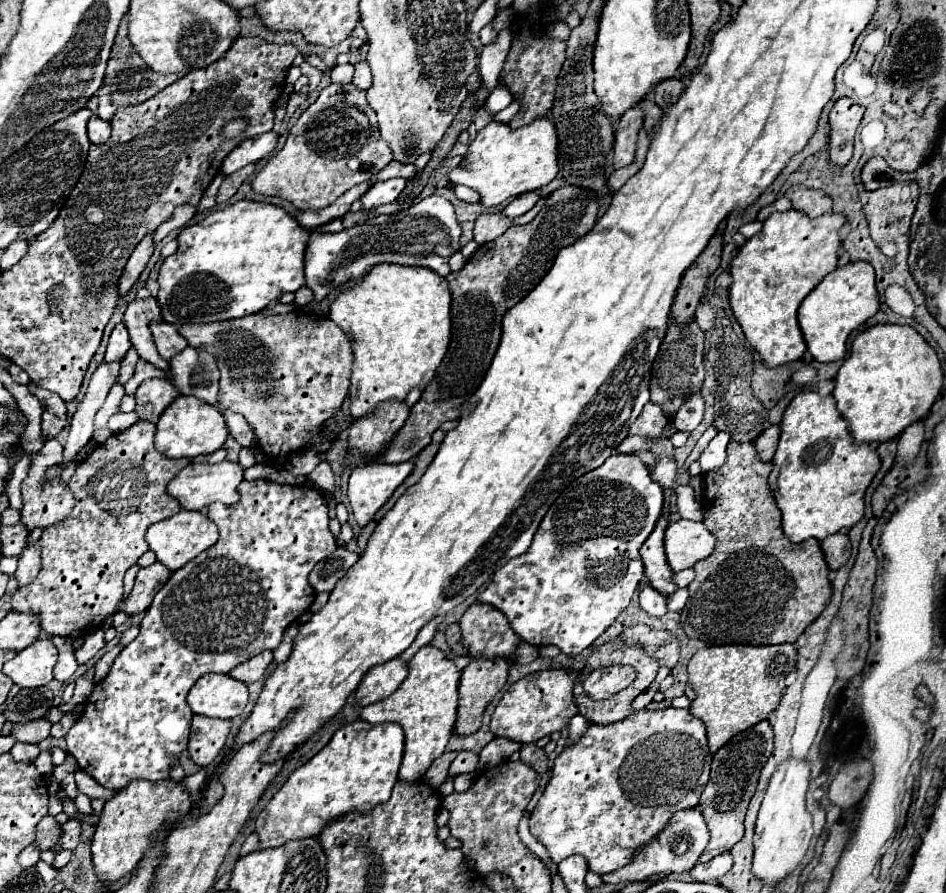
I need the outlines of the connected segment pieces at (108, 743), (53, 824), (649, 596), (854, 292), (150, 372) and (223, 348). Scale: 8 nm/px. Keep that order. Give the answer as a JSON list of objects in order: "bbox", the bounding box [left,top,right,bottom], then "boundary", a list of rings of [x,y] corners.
[{"bbox":[65,481,337,791],"boundary":[[[243,481],[239,485],[239,493],[241,493],[241,501],[235,503],[235,505],[213,503],[213,505],[207,507],[207,517],[219,529],[217,543],[211,545],[209,549],[205,549],[201,555],[197,555],[189,563],[185,563],[181,569],[177,569],[169,577],[169,581],[157,591],[157,595],[153,597],[153,603],[149,605],[149,609],[147,609],[147,613],[145,613],[145,617],[139,625],[139,635],[117,655],[117,659],[113,661],[107,677],[101,683],[95,685],[95,689],[91,691],[87,701],[83,703],[83,713],[79,715],[75,725],[69,729],[69,733],[65,735],[67,753],[75,757],[79,769],[85,771],[87,775],[91,775],[99,785],[103,785],[107,789],[119,791],[119,789],[127,787],[131,781],[137,781],[137,779],[147,779],[147,781],[169,779],[171,767],[179,761],[181,753],[187,749],[193,711],[187,707],[185,697],[187,697],[189,689],[193,687],[193,683],[205,673],[229,673],[237,665],[251,659],[253,655],[259,655],[265,649],[275,649],[281,643],[285,629],[293,621],[297,621],[311,607],[311,603],[315,599],[315,589],[309,587],[309,573],[321,559],[325,559],[329,553],[333,553],[337,549],[337,541],[335,541],[333,533],[329,531],[329,513],[327,513],[325,499],[311,487],[303,487],[303,485],[293,487],[293,485],[279,485],[279,483],[269,483],[269,481]]]},{"bbox":[35,815,61,853],"boundary":[[[47,815],[45,819],[41,819],[37,823],[37,835],[35,835],[35,845],[39,847],[39,851],[53,851],[55,853],[55,845],[61,839],[61,825],[55,821],[53,815]]]},{"bbox":[639,583,667,617],"boundary":[[[647,583],[639,593],[639,603],[649,617],[663,617],[667,613],[667,599]]]},{"bbox":[799,261,879,361],"boundary":[[[865,261],[847,263],[837,267],[803,299],[799,307],[799,325],[807,343],[809,353],[821,361],[839,361],[845,359],[847,339],[857,331],[865,321],[869,321],[879,311],[879,295],[875,289],[875,271]]]},{"bbox":[125,359,167,393],"boundary":[[[139,359],[137,361],[137,367],[135,367],[135,373],[133,377],[127,381],[125,385],[125,393],[135,393],[137,387],[147,381],[147,379],[153,379],[153,377],[165,377],[167,373],[163,369],[157,369],[155,365],[149,365],[145,359]]]},{"bbox":[179,311,353,465],"boundary":[[[291,311],[287,315],[255,313],[219,323],[187,323],[179,327],[179,333],[193,349],[207,351],[215,357],[221,371],[219,405],[247,419],[259,449],[271,463],[283,465],[291,455],[301,451],[319,433],[319,427],[341,407],[349,391],[349,377],[353,369],[351,339],[327,317],[319,319],[303,311]]]}]

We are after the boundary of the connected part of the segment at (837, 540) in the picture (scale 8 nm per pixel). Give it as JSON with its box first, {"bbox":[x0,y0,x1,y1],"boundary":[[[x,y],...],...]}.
{"bbox":[821,533,851,569],"boundary":[[[835,533],[835,535],[825,537],[821,541],[821,549],[825,553],[829,569],[839,569],[851,557],[851,545],[849,545],[849,537],[845,533]]]}

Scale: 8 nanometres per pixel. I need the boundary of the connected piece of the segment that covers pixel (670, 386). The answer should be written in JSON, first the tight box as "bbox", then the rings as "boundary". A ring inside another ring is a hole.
{"bbox":[649,321,705,419],"boundary":[[[671,321],[669,329],[667,329],[667,335],[665,335],[665,339],[661,343],[661,349],[659,349],[659,353],[657,353],[655,361],[653,361],[653,369],[651,369],[651,387],[649,389],[651,389],[653,403],[655,405],[661,405],[665,417],[671,417],[673,419],[677,415],[677,411],[681,409],[681,405],[691,395],[701,393],[703,379],[705,379],[705,369],[703,369],[703,331],[697,327],[695,321],[691,325],[687,325],[687,327],[683,327],[683,329],[677,327],[677,325],[673,325],[673,321]]]}

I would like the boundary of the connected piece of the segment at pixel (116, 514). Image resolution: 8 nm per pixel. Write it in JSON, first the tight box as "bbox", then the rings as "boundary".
{"bbox":[11,421,189,639],"boundary":[[[137,421],[129,429],[111,435],[105,443],[97,445],[95,451],[77,465],[75,475],[67,483],[73,491],[75,507],[71,515],[59,525],[51,525],[41,535],[41,571],[37,579],[15,591],[11,599],[13,611],[33,613],[39,617],[41,627],[49,635],[61,635],[79,639],[93,633],[109,615],[117,611],[123,599],[123,575],[137,563],[137,559],[149,549],[145,541],[145,531],[151,523],[175,515],[181,505],[167,493],[169,481],[179,473],[189,461],[169,459],[153,447],[155,425]]]}

